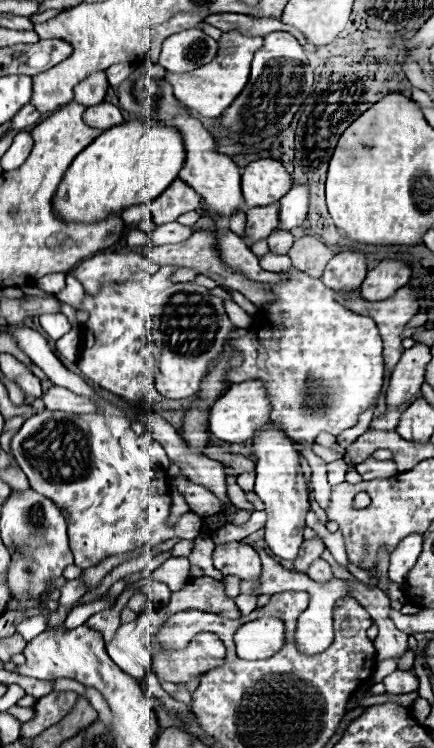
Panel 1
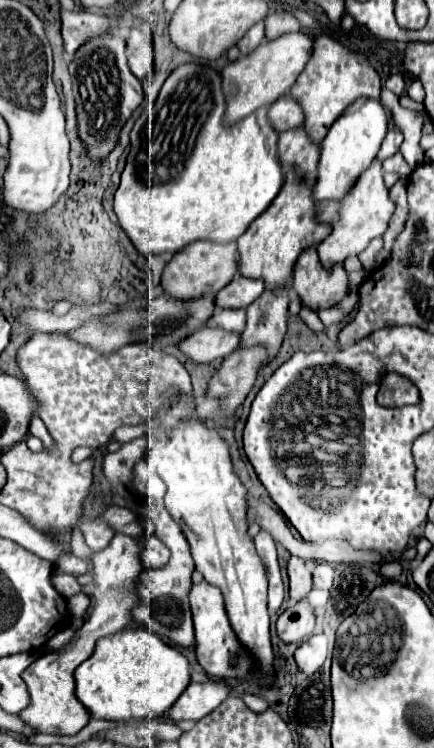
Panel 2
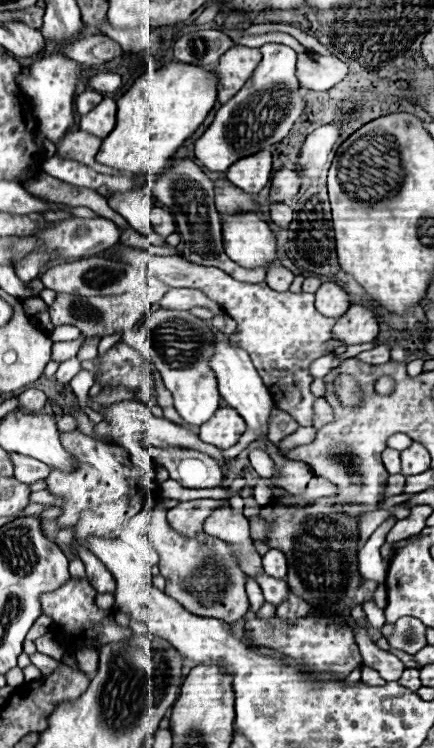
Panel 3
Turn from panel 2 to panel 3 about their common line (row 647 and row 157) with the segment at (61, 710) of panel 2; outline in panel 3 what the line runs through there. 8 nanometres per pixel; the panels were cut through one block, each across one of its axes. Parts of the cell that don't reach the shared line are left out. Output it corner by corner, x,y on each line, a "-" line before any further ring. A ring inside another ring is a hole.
72,130
68,132
68,136
64,136
64,140
58,144
58,154
64,156
64,158
70,158
70,160
76,160
76,162
82,162
82,164
88,164
90,168
94,168
96,172
100,174
120,174
116,168
110,168
110,166
102,166
94,160
96,152
100,150
100,144
102,140
92,136
92,134
86,134
86,132
80,132
80,130

